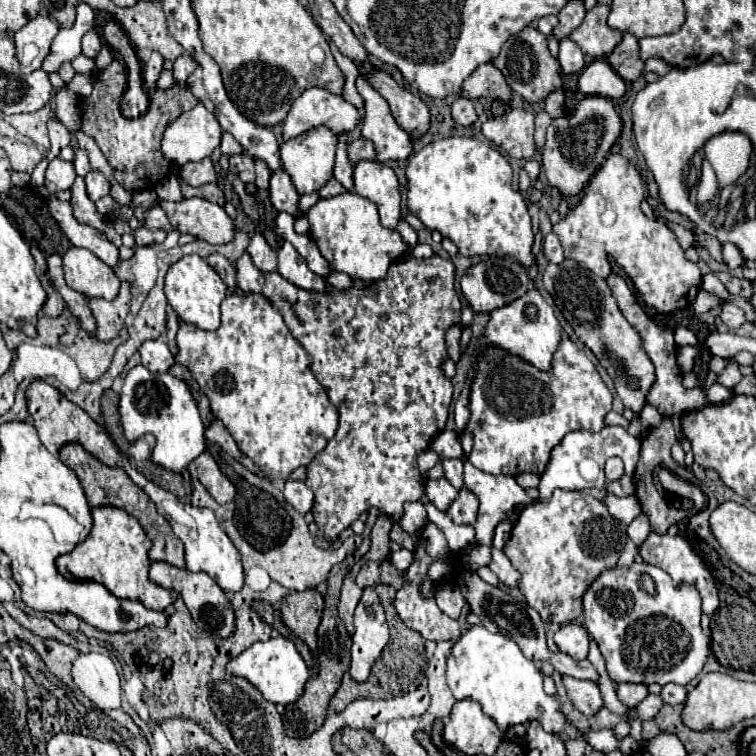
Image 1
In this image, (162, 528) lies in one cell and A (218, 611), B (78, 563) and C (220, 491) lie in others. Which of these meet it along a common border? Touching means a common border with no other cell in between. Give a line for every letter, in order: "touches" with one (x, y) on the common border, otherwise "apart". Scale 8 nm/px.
A: touches (169, 563)
B: touches (137, 521)
C: apart

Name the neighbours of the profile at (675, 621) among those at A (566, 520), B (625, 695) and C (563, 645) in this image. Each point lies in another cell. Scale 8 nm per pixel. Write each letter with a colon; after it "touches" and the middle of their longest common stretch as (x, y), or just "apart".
A: touches (589, 585)
B: touches (632, 682)
C: touches (585, 629)

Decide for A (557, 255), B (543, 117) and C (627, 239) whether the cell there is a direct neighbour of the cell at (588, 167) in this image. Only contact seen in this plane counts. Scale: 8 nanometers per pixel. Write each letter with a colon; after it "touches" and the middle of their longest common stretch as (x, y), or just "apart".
A: apart
B: touches (545, 134)
C: touches (594, 171)

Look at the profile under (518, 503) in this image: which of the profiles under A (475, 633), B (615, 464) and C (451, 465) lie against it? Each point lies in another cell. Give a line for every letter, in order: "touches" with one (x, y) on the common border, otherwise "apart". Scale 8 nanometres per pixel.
A: apart
B: apart
C: touches (462, 473)

